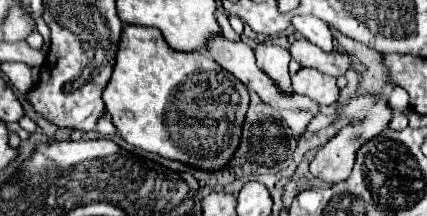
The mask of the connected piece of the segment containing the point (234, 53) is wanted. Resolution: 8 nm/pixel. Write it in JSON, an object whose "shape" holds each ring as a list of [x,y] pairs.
{"shape":[[[214,34],[214,36],[208,40],[206,52],[208,52],[210,58],[214,58],[222,68],[230,70],[230,74],[234,74],[244,86],[248,86],[250,90],[256,90],[256,94],[258,94],[266,104],[270,104],[272,108],[278,108],[278,110],[284,110],[284,108],[300,110],[300,108],[302,108],[302,110],[310,110],[312,114],[316,114],[318,104],[316,104],[314,100],[310,100],[310,98],[306,98],[306,96],[300,96],[300,94],[294,94],[294,92],[290,92],[290,94],[280,92],[280,88],[276,86],[276,82],[270,80],[270,78],[268,78],[268,76],[256,66],[254,50],[252,50],[246,42],[242,42],[242,40],[238,40],[238,42],[230,42],[230,40],[226,40],[222,34],[220,34],[220,36]]]}

